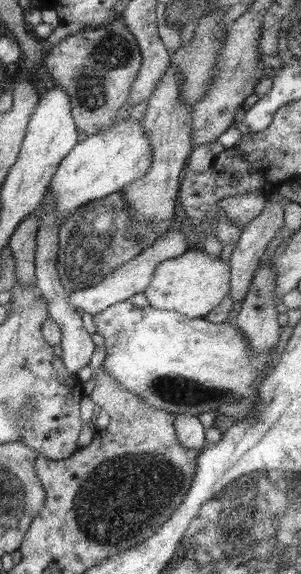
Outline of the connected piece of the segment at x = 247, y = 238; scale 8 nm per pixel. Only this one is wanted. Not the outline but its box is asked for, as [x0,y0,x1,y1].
[229,200,285,304]

